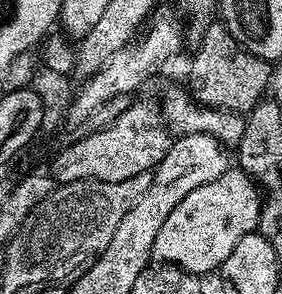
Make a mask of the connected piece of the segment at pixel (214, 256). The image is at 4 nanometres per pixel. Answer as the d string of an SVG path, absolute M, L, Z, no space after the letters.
M225 171L223 177L215 177L215 181L207 181L207 185L199 185L199 189L187 193L187 197L171 209L155 237L152 258L158 264L181 267L198 277L205 277L208 271L216 272L227 257L231 257L231 249L235 249L243 237L258 230L262 202L258 184L246 171Z

